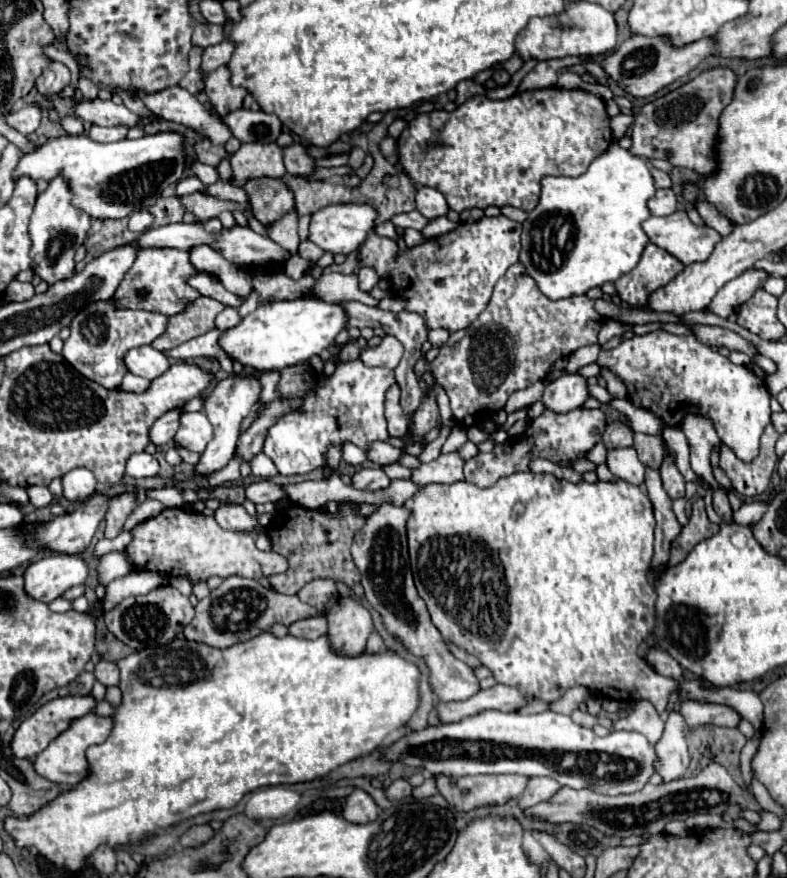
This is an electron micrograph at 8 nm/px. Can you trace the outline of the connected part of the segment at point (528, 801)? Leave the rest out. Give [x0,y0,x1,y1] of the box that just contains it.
[520,777,560,809]

